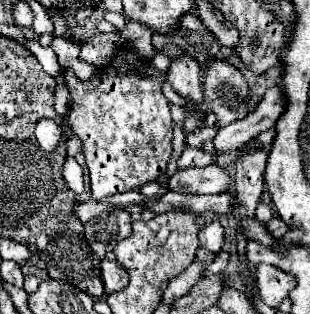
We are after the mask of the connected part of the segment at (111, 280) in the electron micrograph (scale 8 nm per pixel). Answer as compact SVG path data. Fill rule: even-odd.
M102 260L102 278L104 278L106 294L118 292L124 288L124 284L128 284L128 272L116 260L112 260L112 262Z

